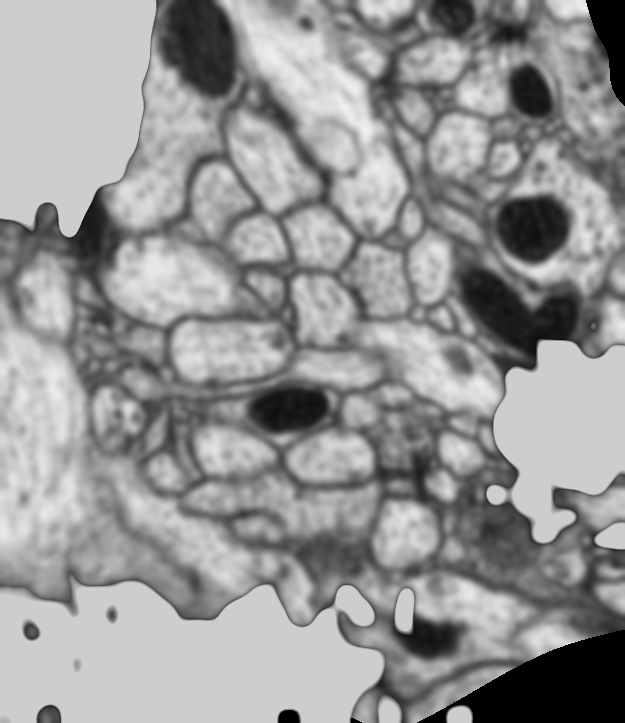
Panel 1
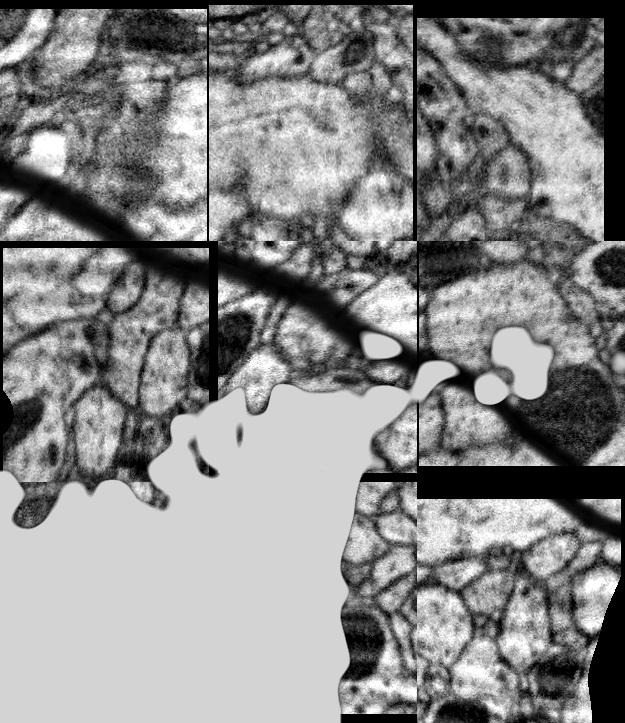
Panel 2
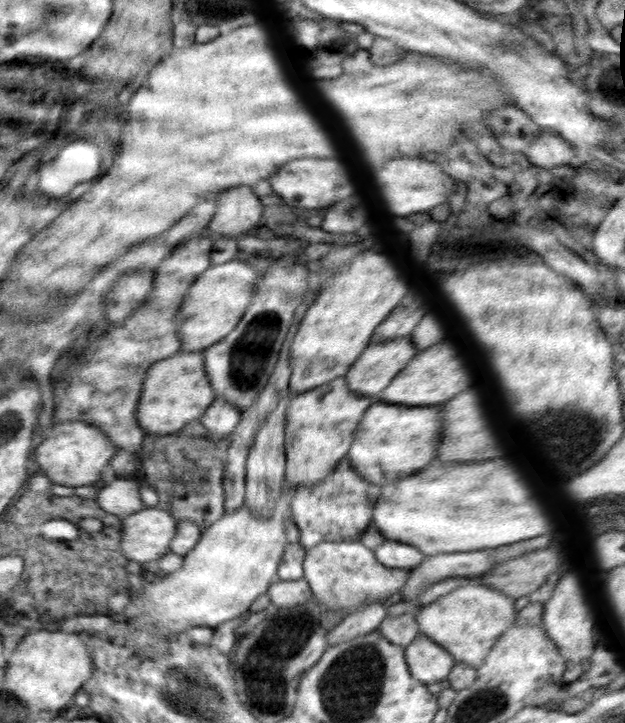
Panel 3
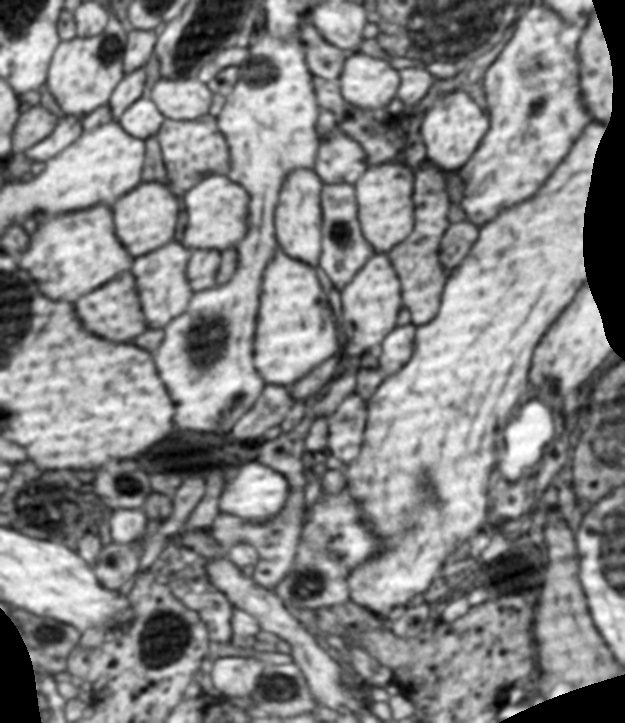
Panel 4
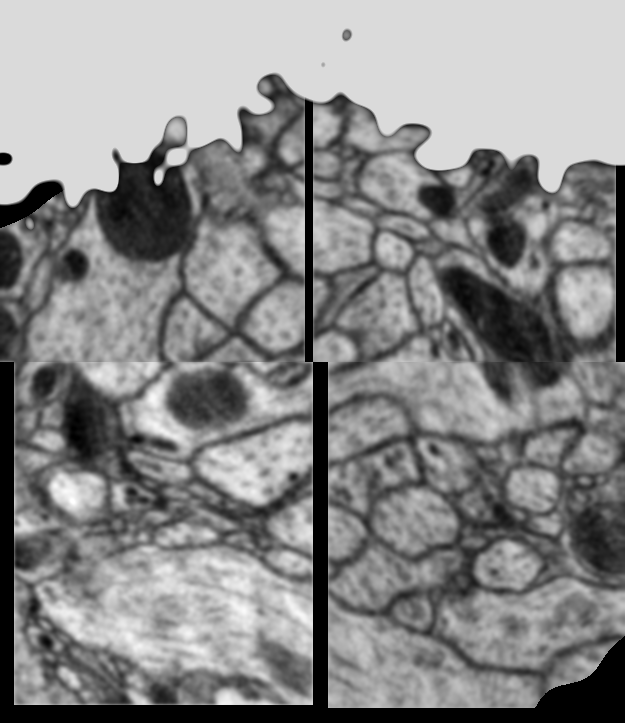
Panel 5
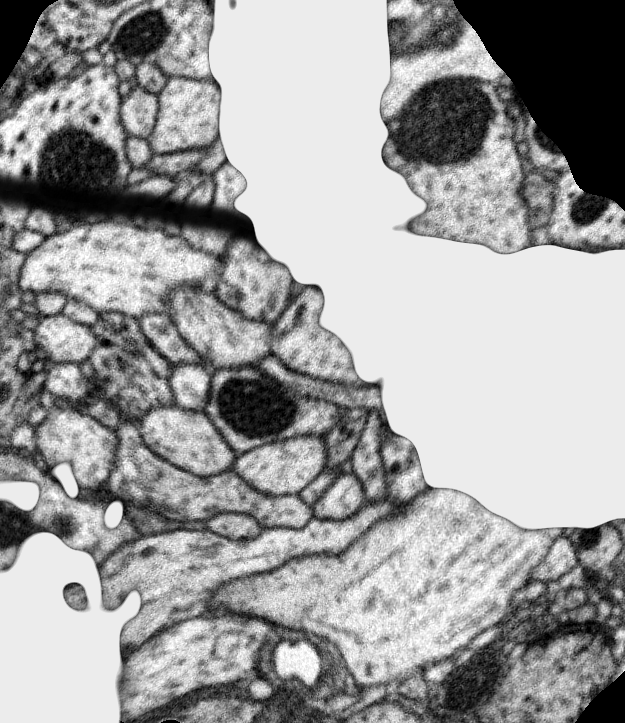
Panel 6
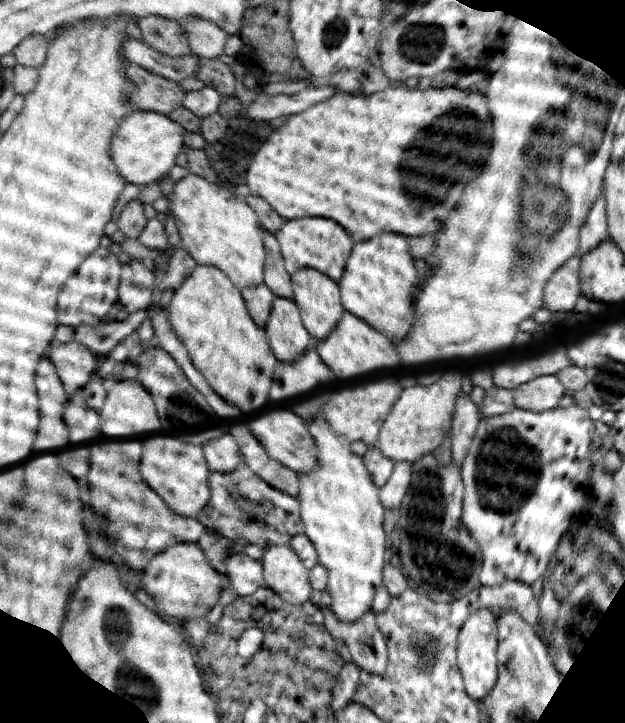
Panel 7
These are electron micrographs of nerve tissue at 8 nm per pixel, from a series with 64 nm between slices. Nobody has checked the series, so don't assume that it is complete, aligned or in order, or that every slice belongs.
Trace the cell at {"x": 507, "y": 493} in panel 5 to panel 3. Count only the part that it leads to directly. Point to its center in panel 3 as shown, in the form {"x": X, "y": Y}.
{"x": 146, "y": 535}

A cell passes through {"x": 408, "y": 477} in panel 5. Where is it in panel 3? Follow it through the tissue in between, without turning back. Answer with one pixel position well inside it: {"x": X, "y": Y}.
{"x": 241, "y": 364}

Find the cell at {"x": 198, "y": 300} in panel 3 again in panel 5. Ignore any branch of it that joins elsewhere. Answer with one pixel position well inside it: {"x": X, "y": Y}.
{"x": 307, "y": 525}

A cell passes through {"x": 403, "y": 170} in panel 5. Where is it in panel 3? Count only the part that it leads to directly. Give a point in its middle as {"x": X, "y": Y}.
{"x": 468, "y": 622}

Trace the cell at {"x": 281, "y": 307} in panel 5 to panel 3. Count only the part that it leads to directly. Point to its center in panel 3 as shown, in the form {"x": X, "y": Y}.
{"x": 385, "y": 445}

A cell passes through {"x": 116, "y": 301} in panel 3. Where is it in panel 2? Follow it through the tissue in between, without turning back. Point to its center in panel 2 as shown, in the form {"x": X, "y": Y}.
{"x": 128, "y": 287}

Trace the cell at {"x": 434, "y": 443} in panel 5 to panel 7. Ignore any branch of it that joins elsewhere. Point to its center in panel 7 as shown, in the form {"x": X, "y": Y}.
{"x": 224, "y": 454}

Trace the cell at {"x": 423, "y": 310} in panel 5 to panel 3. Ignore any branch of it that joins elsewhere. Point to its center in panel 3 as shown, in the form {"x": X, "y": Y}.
{"x": 347, "y": 577}

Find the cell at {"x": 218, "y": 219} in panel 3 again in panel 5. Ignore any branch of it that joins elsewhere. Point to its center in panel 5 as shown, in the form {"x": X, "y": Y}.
{"x": 288, "y": 562}

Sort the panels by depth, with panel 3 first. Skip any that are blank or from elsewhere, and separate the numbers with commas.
3, 7, 6, 1, 2, 4, 5

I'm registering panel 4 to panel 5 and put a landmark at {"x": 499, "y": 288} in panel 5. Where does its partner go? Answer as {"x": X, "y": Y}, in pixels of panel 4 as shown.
{"x": 195, "y": 8}

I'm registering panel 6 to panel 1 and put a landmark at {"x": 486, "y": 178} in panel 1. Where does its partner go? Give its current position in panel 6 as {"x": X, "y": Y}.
{"x": 146, "y": 138}

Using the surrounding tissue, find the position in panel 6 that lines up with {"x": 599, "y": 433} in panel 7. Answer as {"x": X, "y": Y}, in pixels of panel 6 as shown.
{"x": 88, "y": 58}

